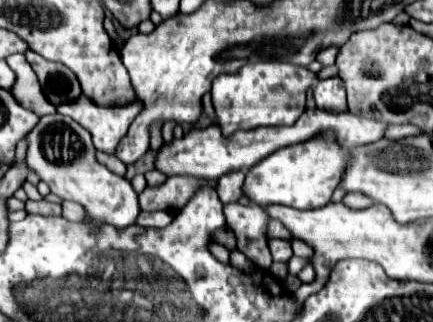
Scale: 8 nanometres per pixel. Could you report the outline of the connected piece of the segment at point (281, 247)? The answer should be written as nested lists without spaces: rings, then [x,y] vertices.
[[[270,239],[270,253],[272,253],[272,261],[278,263],[286,263],[292,257],[292,247],[290,241],[286,239]]]

